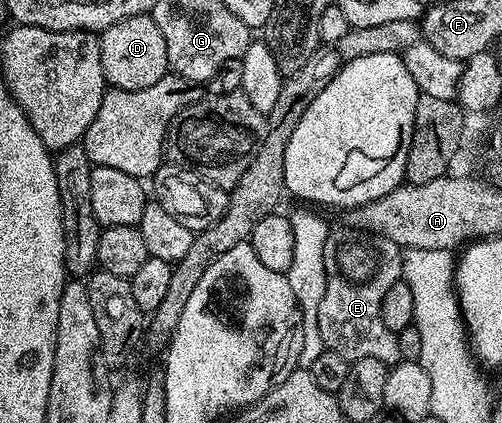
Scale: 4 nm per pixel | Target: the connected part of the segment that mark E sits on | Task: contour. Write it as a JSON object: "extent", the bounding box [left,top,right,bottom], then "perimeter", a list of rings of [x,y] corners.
{"extent":[317,228,404,367],"perimeter":[[[342,228],[336,233],[328,232],[325,242],[327,286],[317,306],[318,340],[323,341],[323,349],[337,351],[349,363],[357,359],[381,359],[389,367],[398,365],[399,339],[385,327],[385,319],[381,319],[381,299],[385,299],[385,291],[403,276],[404,250],[379,233]]]}

